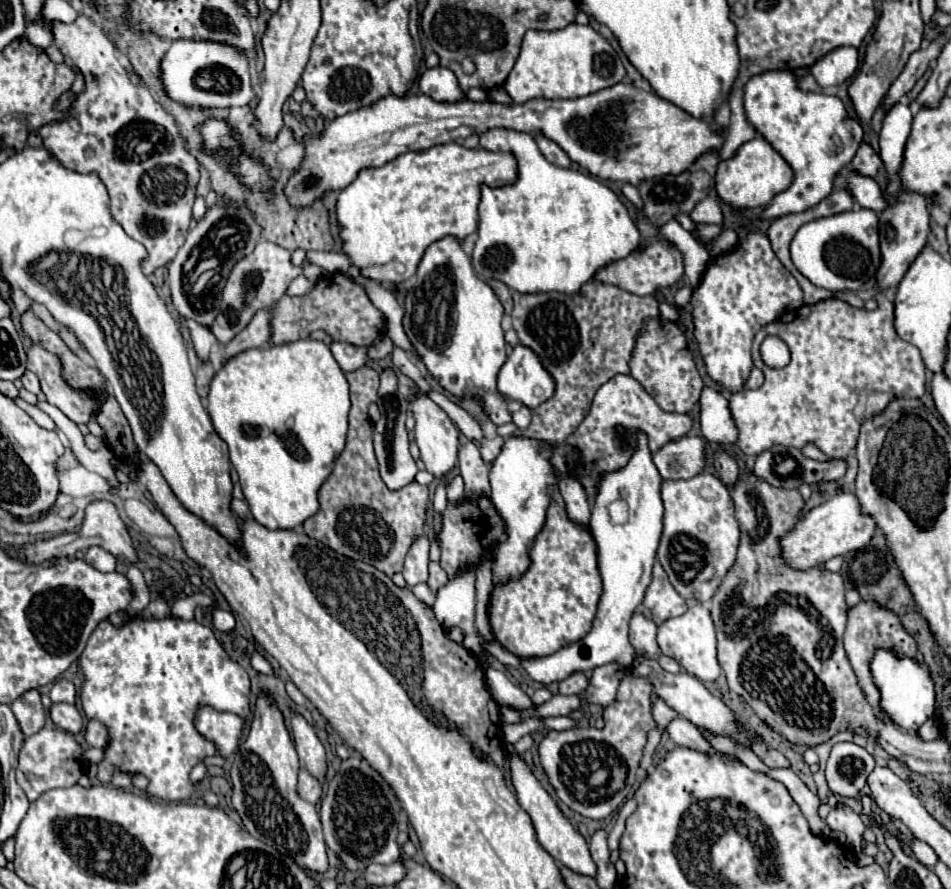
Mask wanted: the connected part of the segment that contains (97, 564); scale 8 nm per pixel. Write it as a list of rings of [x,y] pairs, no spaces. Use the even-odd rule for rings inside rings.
[[[90,547],[86,551],[86,557],[84,557],[86,563],[90,563],[94,569],[102,571],[102,573],[112,573],[116,569],[116,557],[112,553],[108,553],[106,549],[102,547]]]

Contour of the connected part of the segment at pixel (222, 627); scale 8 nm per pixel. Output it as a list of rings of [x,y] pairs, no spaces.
[[[216,609],[212,613],[212,625],[218,629],[218,631],[232,631],[234,629],[234,615],[230,611],[222,611],[222,609]]]

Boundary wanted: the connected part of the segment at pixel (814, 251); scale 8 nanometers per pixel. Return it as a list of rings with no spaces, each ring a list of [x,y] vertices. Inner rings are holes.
[[[858,209],[830,215],[826,219],[814,219],[802,225],[794,235],[790,257],[796,269],[816,287],[828,291],[870,291],[874,287],[874,273],[880,265],[878,215],[872,209]]]

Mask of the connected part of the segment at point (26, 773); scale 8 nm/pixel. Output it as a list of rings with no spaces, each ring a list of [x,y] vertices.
[[[42,729],[24,739],[22,749],[18,753],[16,781],[24,789],[26,797],[34,801],[48,789],[74,785],[80,779],[80,775],[86,771],[86,767],[88,765],[82,757],[82,747],[74,741],[70,733],[64,733],[62,729]]]

